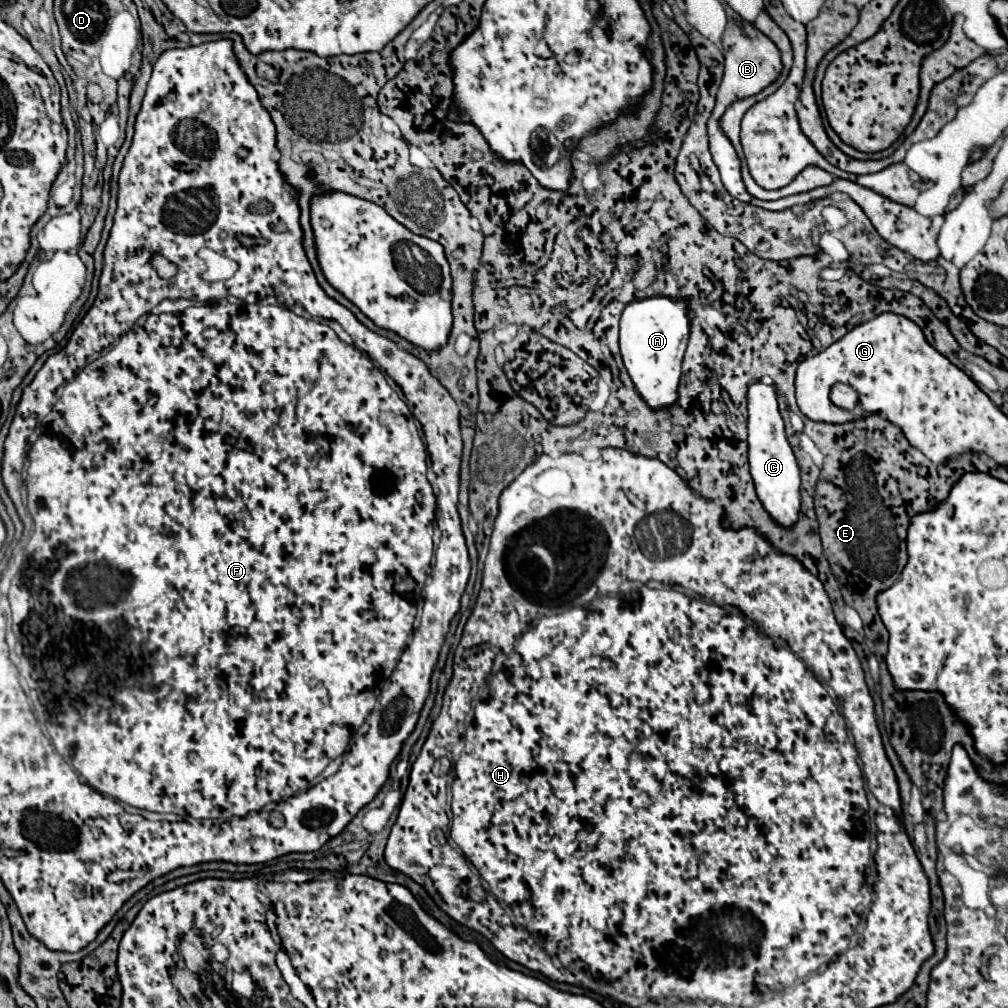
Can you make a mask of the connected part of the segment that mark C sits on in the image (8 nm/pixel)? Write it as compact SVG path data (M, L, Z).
M754 382L748 388L748 454L750 474L764 510L782 528L792 528L800 512L800 466L784 432L776 390L764 382Z

